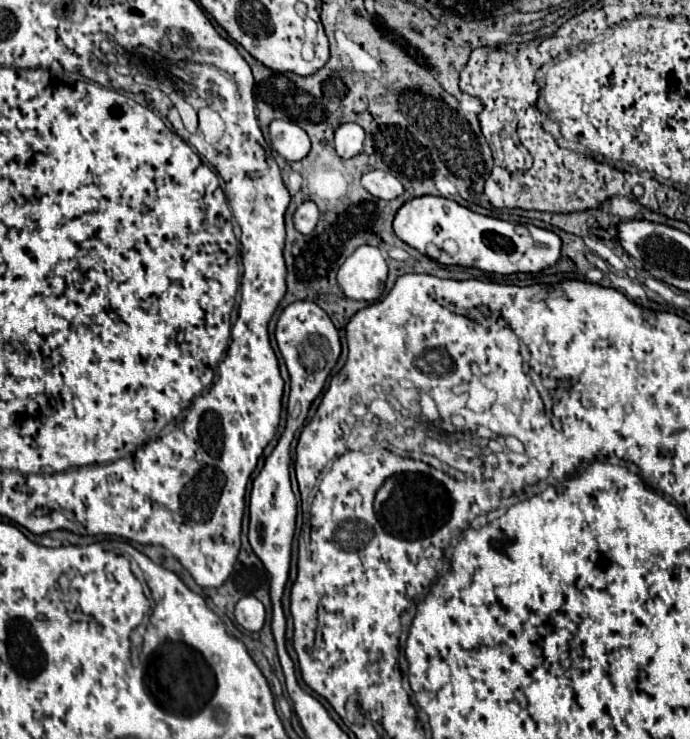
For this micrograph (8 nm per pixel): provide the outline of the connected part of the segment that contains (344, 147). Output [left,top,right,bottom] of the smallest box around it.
[334,123,366,159]

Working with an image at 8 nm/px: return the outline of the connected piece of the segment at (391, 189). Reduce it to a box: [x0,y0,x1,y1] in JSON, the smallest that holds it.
[362,169,404,201]

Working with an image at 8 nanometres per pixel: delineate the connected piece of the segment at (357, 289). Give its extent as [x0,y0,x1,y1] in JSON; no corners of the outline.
[338,247,388,301]

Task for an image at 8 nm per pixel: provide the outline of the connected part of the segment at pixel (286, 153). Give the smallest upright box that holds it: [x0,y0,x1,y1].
[270,121,310,161]

